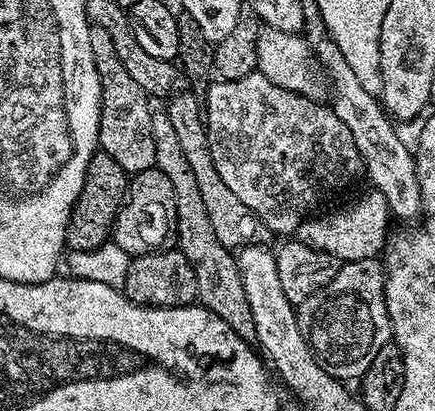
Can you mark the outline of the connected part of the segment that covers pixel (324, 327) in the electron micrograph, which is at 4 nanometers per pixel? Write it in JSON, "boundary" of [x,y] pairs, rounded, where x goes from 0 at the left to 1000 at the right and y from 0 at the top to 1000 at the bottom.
{"boundary":[[[869,628],[791,637],[756,684],[720,723],[685,740],[692,810],[717,859],[768,922],[832,925],[857,888],[867,859],[901,832],[899,774],[880,720],[880,652]]]}

